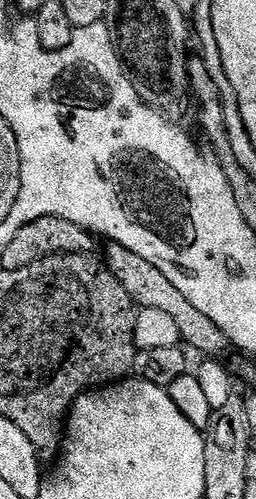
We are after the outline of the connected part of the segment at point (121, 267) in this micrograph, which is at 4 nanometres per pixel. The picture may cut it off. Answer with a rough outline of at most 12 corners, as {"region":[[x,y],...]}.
{"region":[[109,244],[108,269],[137,309],[165,311],[201,357],[230,348],[228,336],[134,254]]}

